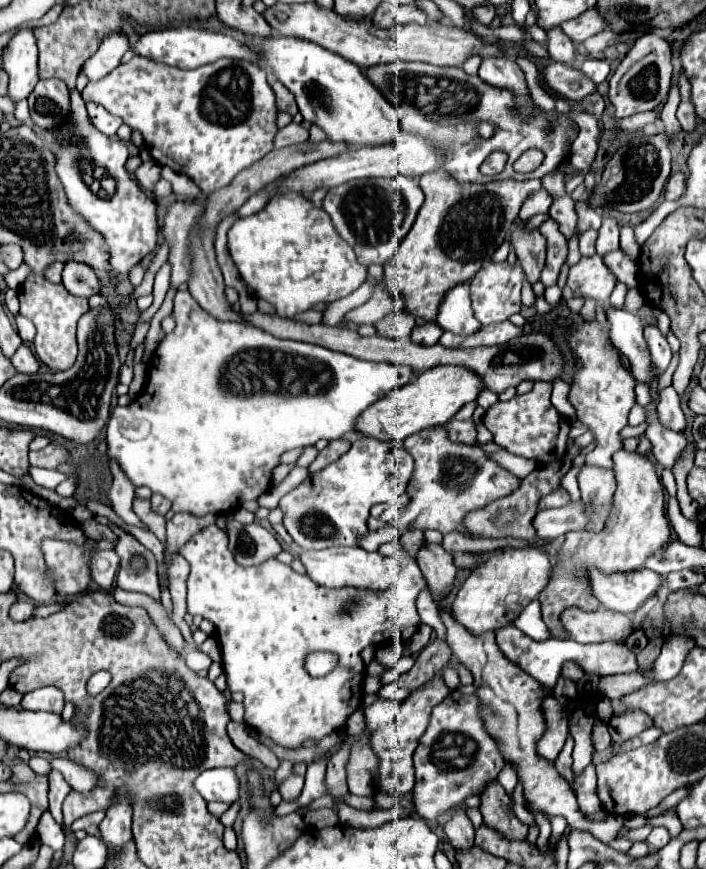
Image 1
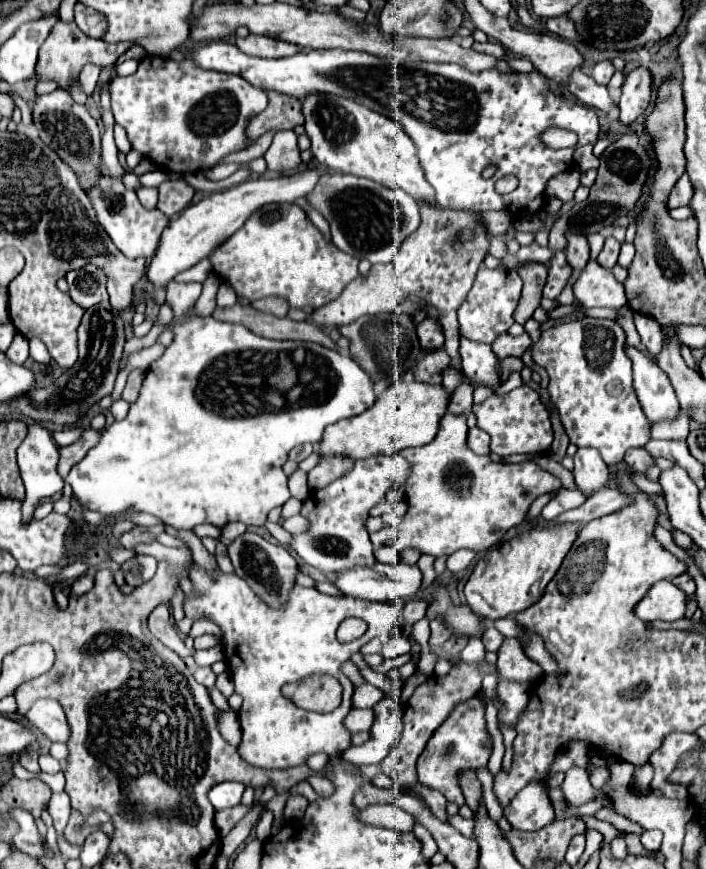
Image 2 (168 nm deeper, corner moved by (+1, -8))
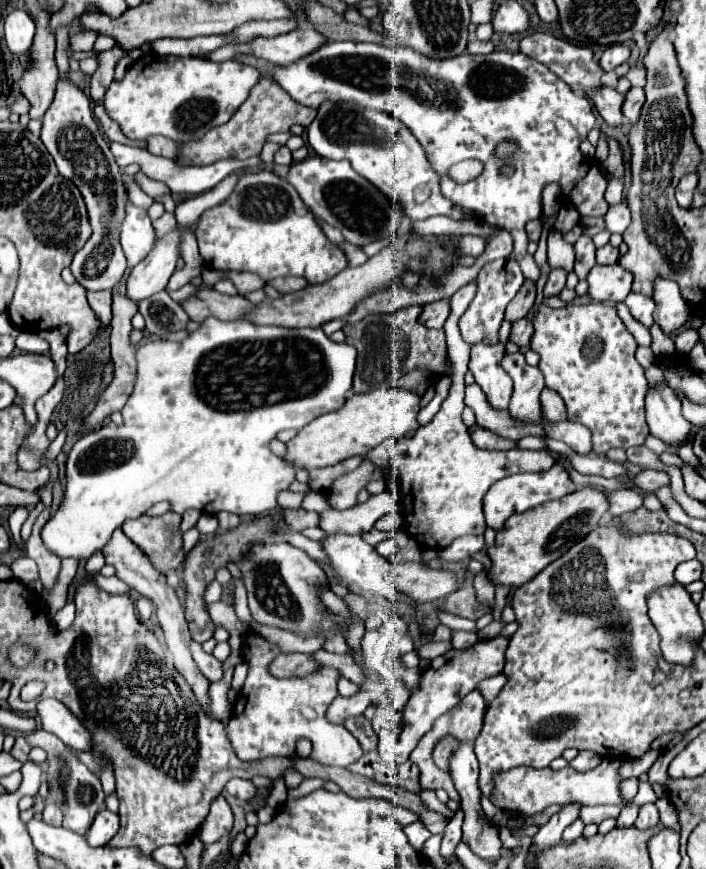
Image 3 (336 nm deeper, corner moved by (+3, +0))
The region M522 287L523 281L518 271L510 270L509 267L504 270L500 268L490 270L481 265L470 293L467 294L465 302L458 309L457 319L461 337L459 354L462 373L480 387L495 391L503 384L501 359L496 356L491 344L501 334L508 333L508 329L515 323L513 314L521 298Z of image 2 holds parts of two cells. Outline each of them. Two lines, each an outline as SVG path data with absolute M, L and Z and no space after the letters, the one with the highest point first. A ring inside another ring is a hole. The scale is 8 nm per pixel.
M481 265L470 293L458 309L460 337L491 345L501 334L508 333L508 329L515 323L513 314L521 298L522 287L523 281L518 271L510 270L509 267L504 270L500 268L490 270Z
M461 337L459 354L462 373L474 383L493 391L503 384L501 359L496 356L491 345Z

